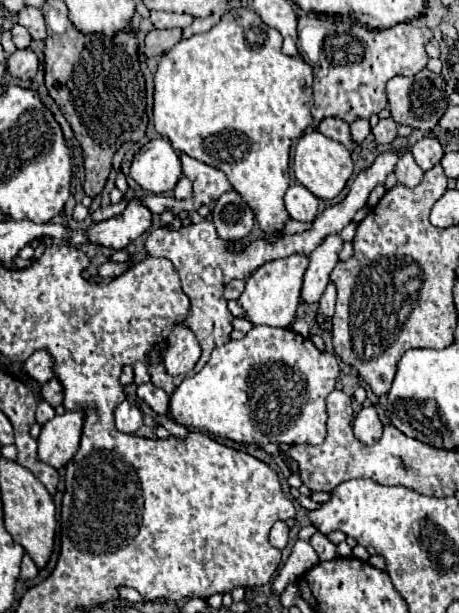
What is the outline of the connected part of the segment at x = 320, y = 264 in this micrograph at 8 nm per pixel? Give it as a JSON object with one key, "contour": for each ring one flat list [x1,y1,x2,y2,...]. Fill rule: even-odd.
{"contour":[[330,234,308,256,308,268,306,268,304,286,302,286,304,302,312,304,312,302,320,300,320,296,330,280,330,272,338,262,338,252,342,250,342,246,344,246,344,240,338,234]]}

